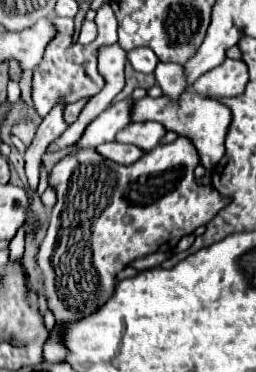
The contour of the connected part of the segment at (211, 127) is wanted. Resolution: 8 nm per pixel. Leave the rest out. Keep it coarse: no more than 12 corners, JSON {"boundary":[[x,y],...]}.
{"boundary":[[191,88],[133,100],[131,122],[191,140],[201,166],[225,154],[231,110]]}

